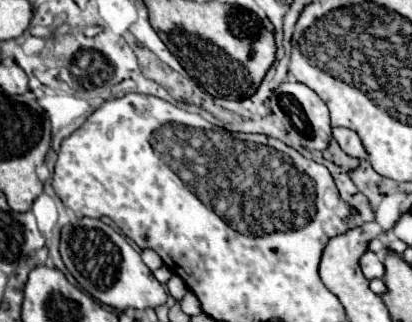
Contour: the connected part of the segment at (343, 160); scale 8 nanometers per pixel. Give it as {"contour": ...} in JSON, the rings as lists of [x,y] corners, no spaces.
{"contour":[[[335,139],[329,143],[329,147],[323,151],[323,157],[327,159],[327,161],[333,161],[335,165],[339,165],[339,167],[343,167],[343,169],[349,169],[349,171],[353,171],[355,167],[359,167],[359,159],[353,159],[353,157],[349,157],[347,153],[343,153],[341,151],[341,147],[339,147],[339,143],[335,143]]]}

